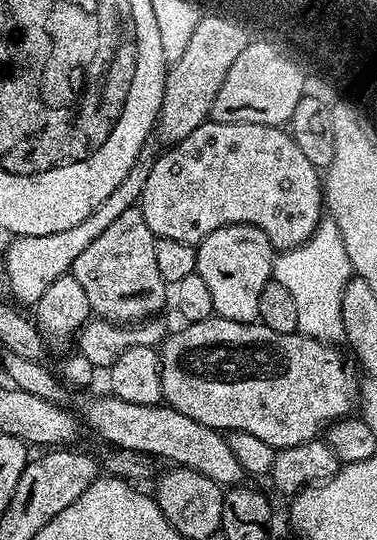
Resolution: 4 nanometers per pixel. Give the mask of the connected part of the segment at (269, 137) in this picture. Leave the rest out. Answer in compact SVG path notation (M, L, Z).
M207 122L200 125L196 130L192 130L192 134L188 134L188 138L184 138L178 144L169 145L162 152L148 174L148 182L144 182L140 207L144 214L144 222L148 222L148 230L152 230L155 237L158 238L176 238L176 242L188 242L197 246L205 236L212 234L212 230L220 230L229 224L251 224L260 230L264 230L264 234L269 238L274 249L285 250L304 243L317 230L318 224L324 219L324 180L320 175L319 168L312 162L308 162L308 158L304 158L300 146L296 146L293 136L285 127L273 124Z

